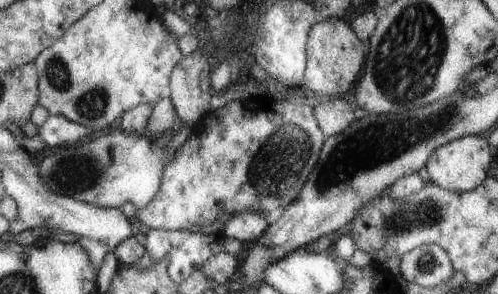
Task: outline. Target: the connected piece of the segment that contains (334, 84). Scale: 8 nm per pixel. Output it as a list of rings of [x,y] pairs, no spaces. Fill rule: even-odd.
[[[319,19],[306,33],[306,61],[300,87],[317,95],[351,94],[365,60],[365,43],[355,35],[344,19]]]

